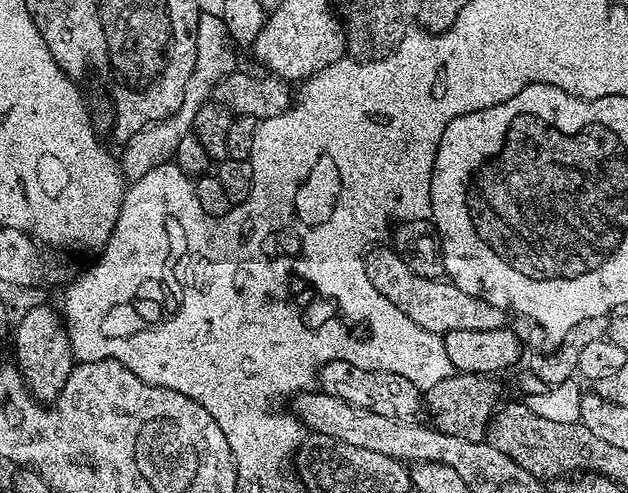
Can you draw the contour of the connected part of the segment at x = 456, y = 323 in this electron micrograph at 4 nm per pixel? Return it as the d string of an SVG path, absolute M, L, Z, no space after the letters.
M383 247L368 248L363 266L369 275L369 283L397 307L417 327L425 327L425 331L433 331L440 335L449 331L493 331L502 329L508 324L509 317L504 310L493 307L493 303L485 303L485 299L477 299L473 295L465 295L461 287L457 287L450 279L436 279L422 277L409 271L409 263L401 259L394 248L379 249Z

